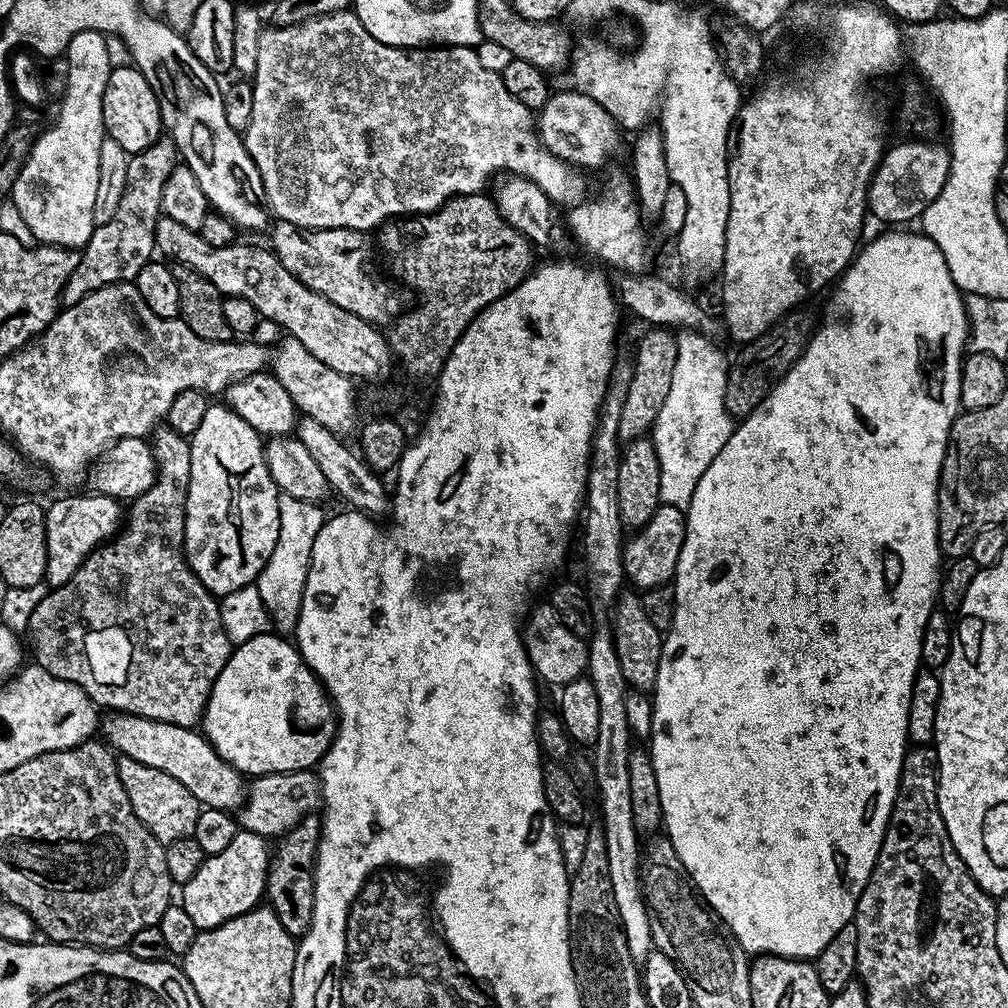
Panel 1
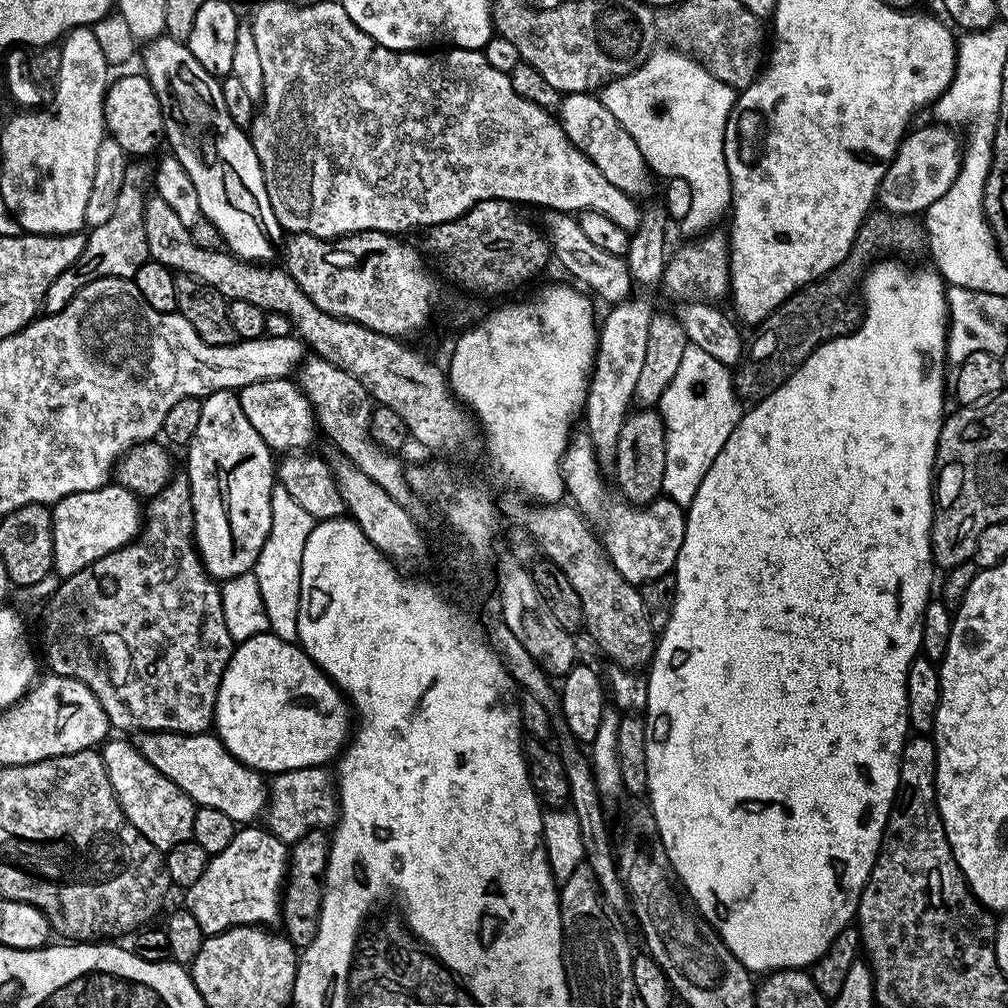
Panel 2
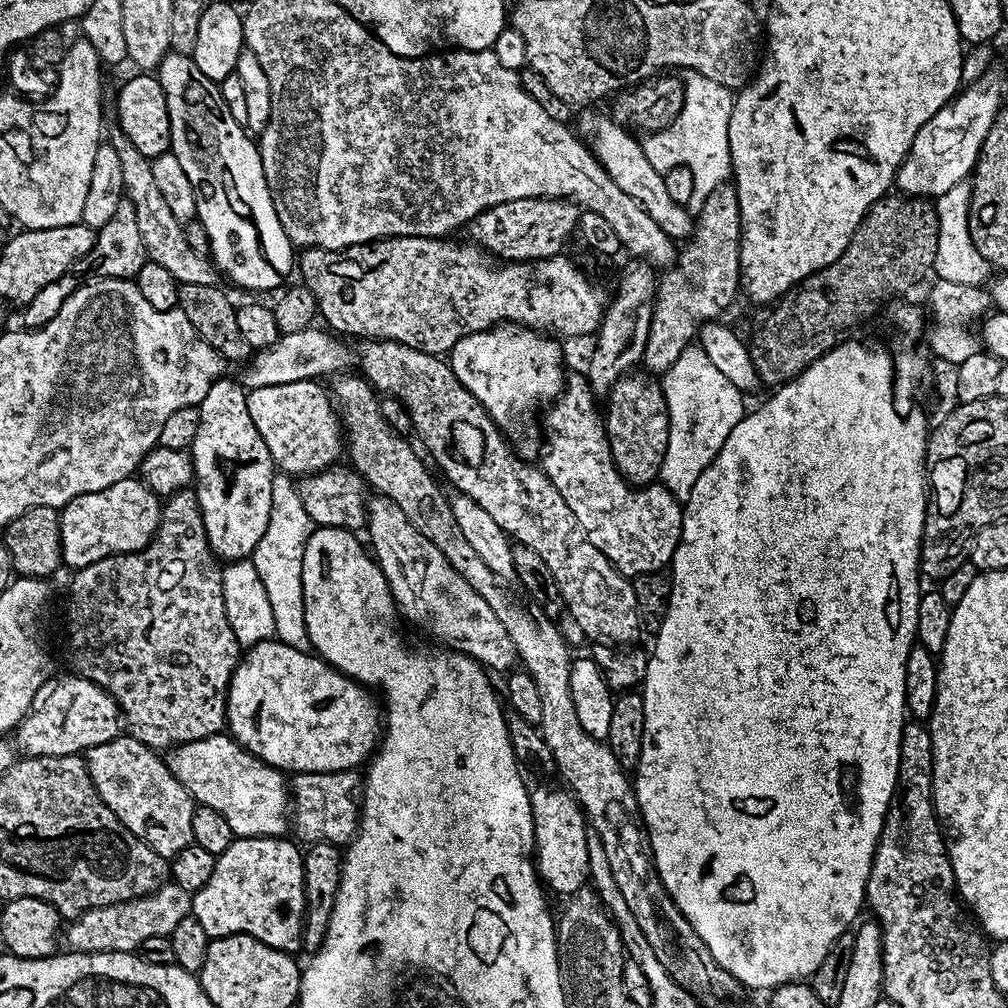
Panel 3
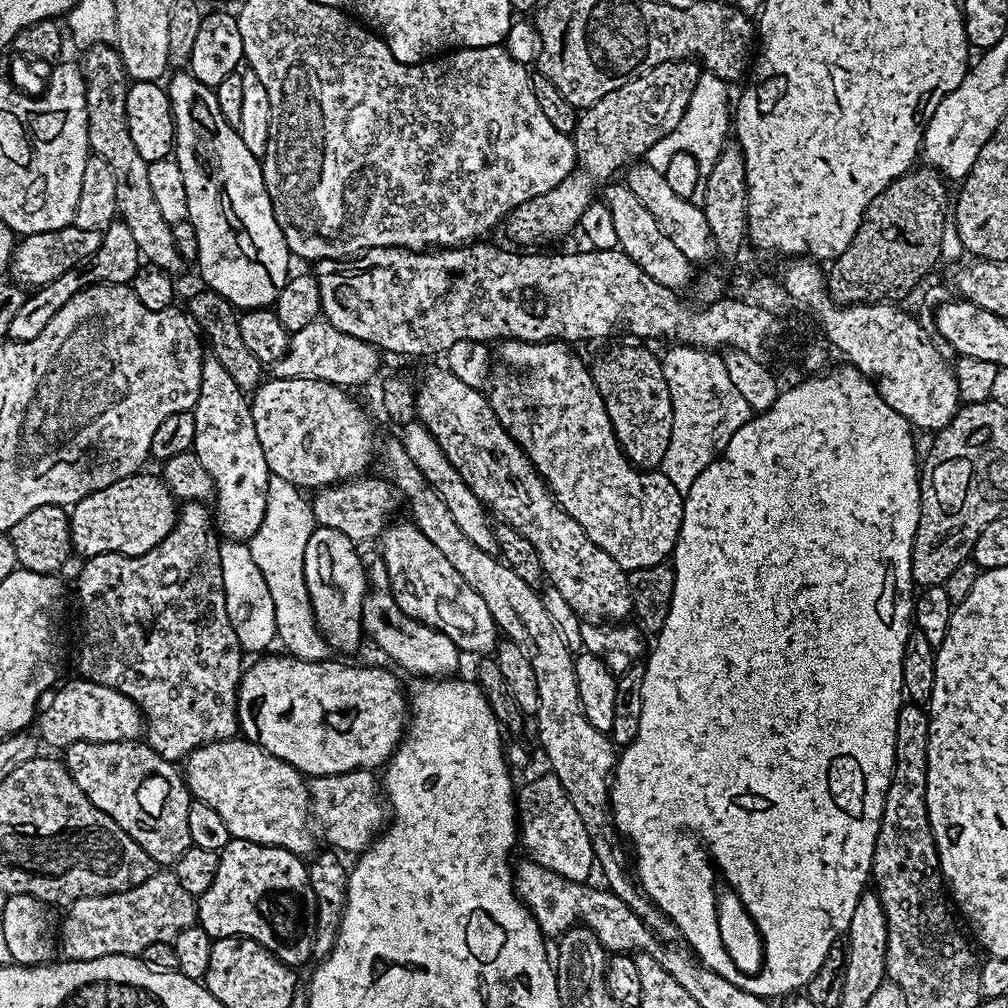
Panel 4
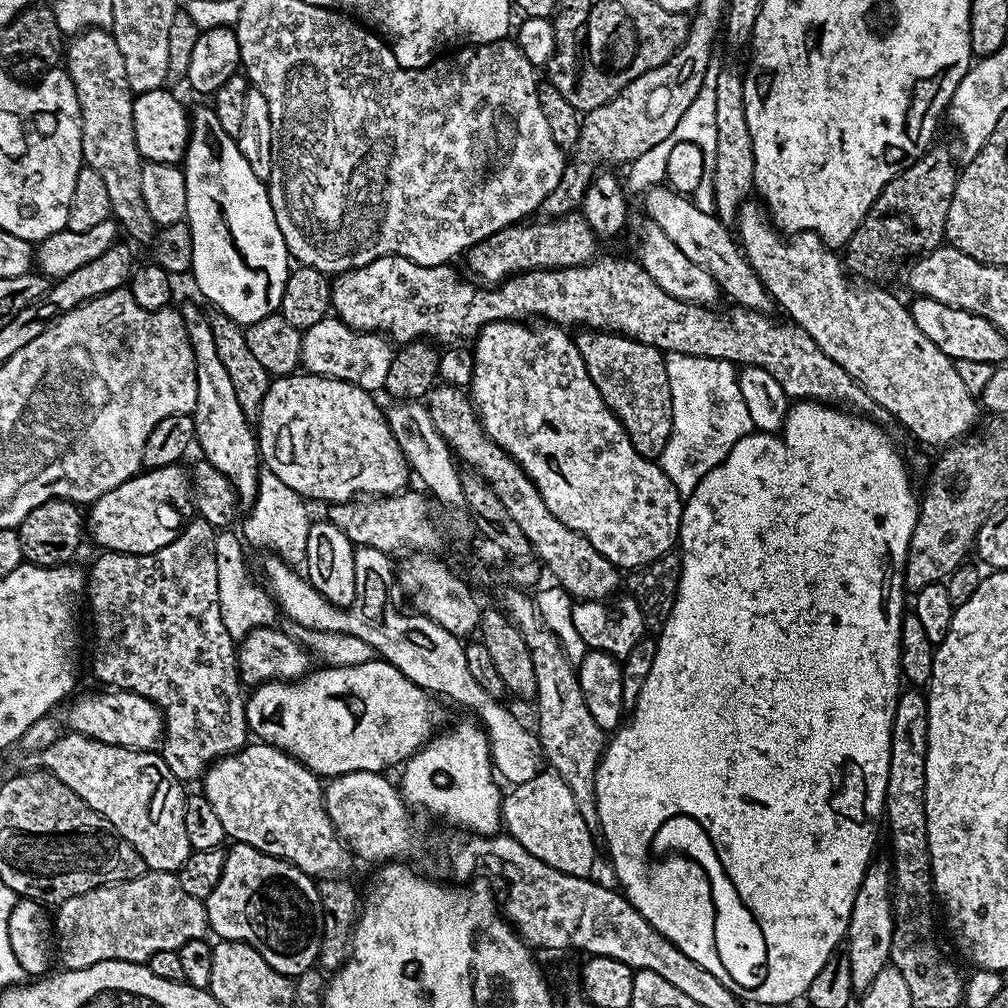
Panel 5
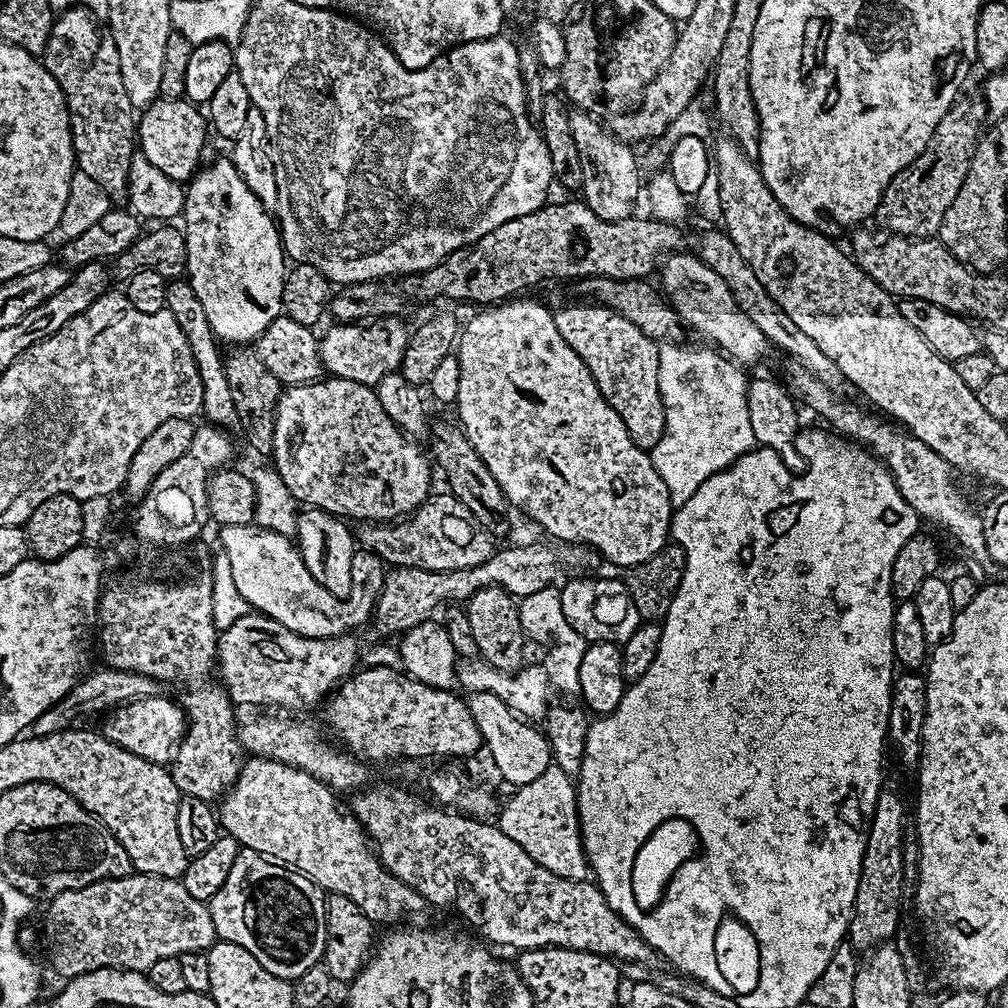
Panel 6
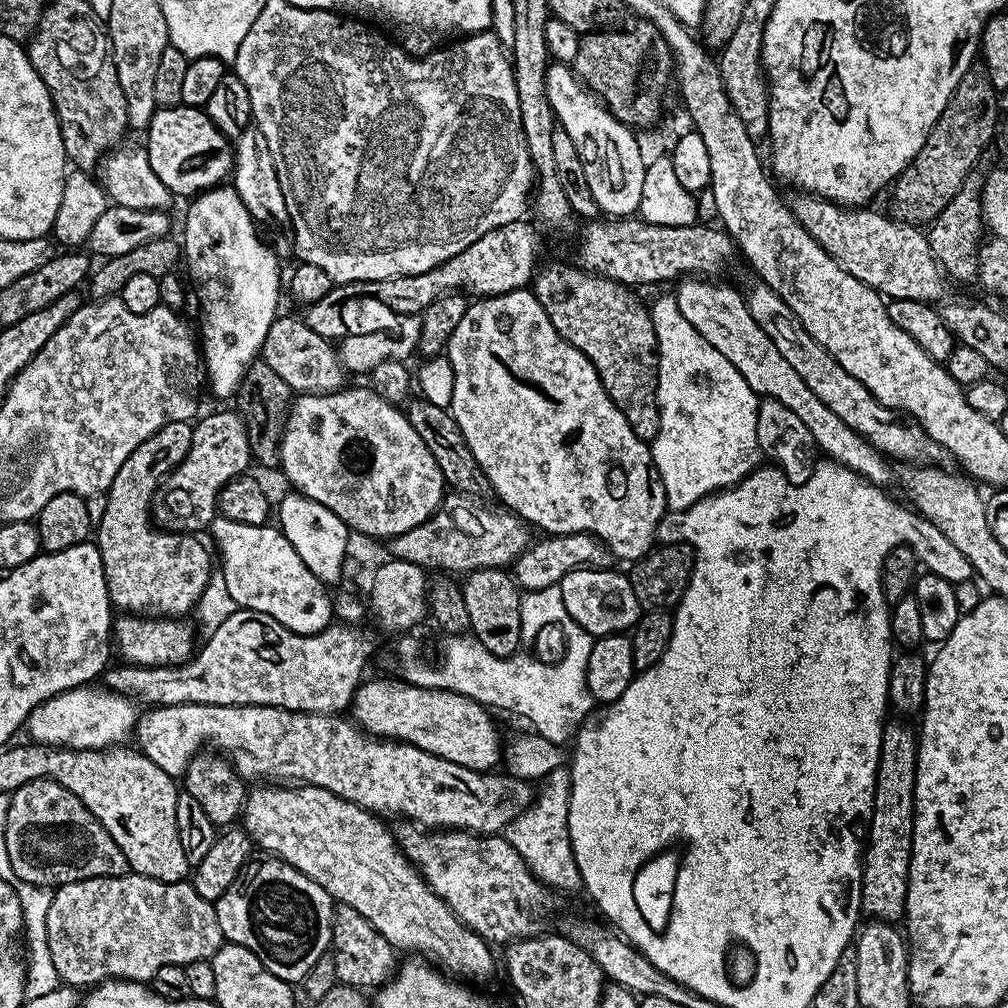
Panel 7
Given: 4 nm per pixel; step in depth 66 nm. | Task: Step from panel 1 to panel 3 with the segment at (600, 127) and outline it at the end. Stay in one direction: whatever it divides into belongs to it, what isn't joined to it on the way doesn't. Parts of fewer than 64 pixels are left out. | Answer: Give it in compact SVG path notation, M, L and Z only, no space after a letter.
M596 110L581 111L584 113L575 117L574 128L581 137L592 136L591 150L606 174L610 174L610 178L614 178L614 183L622 189L622 194L630 194L630 198L634 198L634 202L638 202L638 206L642 206L642 210L646 210L646 214L650 214L650 218L654 218L654 222L658 222L658 226L674 242L691 237L694 227L693 213L688 213L689 209L685 205L674 202L665 173L650 166L650 158L646 158L643 143L639 139L635 140L631 136L633 133L621 121L611 115L603 116L600 112L592 111Z

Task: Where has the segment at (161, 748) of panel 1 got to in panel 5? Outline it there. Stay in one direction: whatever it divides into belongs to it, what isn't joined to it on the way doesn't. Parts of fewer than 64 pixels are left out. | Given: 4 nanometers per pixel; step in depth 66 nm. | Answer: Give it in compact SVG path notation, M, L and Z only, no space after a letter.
M249 742L239 752L221 756L208 765L202 777L203 784L202 794L208 799L210 806L214 806L214 814L218 814L218 819L222 821L222 830L229 841L254 846L260 852L290 862L313 878L344 874L354 863L352 853L336 835L328 812L324 809L321 777L280 748L263 742Z

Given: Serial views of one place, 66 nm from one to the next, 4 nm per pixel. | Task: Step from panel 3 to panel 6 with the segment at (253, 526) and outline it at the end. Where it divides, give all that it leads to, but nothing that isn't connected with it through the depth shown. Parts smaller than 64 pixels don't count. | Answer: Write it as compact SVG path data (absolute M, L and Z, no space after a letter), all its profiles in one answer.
M181 278L169 283L166 307L170 314L174 314L174 322L182 326L182 334L186 334L186 342L190 342L190 350L194 354L194 362L202 378L202 416L205 416L203 419L209 424L228 426L228 423L236 420L236 411L234 397L230 394L230 382L226 382L221 345L212 332L206 310L202 310L202 302L198 302L198 294L194 294L187 279Z

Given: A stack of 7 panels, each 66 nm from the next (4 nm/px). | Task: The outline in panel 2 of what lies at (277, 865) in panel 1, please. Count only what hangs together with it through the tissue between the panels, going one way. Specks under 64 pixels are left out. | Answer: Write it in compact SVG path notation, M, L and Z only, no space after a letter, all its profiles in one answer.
M325 829L310 830L297 842L291 845L288 858L288 875L284 881L280 920L284 924L283 931L288 941L297 950L303 950L314 942L314 934L318 934L318 922L322 914L322 898L324 897L324 875L330 854L330 836Z

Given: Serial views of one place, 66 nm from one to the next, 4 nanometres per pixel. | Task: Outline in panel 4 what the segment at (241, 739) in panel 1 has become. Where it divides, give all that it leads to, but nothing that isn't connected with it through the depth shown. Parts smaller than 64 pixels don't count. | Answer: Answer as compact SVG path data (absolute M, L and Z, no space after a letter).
M264 654L259 658L253 659L256 660L252 664L252 669L245 671L240 677L240 686L236 689L236 722L239 728L239 731L242 733L243 739L251 740L253 744L256 744L260 748L264 749L265 752L268 752L274 758L278 758L282 762L286 762L290 766L294 766L302 774L307 774L309 777L314 776L329 776L330 774L338 774L339 772L355 772L357 770L376 770L381 766L387 765L389 756L396 751L397 744L400 743L405 731L406 731L406 692L405 689L400 689L400 684L387 672L384 668L355 668L352 664L339 664L335 658L329 658L327 660L319 660L318 662L306 662L305 660L299 660L296 656L289 656L287 654L279 654L280 656L268 656L272 654Z

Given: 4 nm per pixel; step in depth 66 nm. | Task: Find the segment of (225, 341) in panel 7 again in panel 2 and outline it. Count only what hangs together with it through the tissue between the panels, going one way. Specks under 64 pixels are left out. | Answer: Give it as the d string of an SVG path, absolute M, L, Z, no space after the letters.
M165 34L156 37L145 48L148 49L144 52L142 72L158 94L164 119L164 135L166 144L172 147L169 148L171 155L176 156L178 162L182 162L186 174L190 174L190 182L194 182L194 190L198 190L201 217L214 222L223 247L238 259L255 262L261 266L275 261L272 259L275 256L277 259L278 249L282 244L282 229L278 218L274 218L262 166L258 162L258 154L254 150L249 133L240 128L226 111L226 101L222 99L220 89L221 81L204 69L202 62L194 58L194 54L183 40L175 40L174 37Z

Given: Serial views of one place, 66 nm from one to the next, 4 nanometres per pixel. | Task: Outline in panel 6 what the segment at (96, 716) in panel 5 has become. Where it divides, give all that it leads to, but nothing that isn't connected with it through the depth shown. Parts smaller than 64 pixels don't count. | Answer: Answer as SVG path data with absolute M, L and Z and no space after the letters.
M163 694L147 696L141 700L130 700L107 713L108 721L102 727L102 735L118 747L125 748L138 758L146 758L161 766L173 759L176 745L186 731L186 717L183 708L175 699L167 700Z

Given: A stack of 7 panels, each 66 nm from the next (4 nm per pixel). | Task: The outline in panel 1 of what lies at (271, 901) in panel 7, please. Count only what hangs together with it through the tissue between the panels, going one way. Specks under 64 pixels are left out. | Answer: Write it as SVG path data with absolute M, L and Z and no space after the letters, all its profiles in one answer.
M237 831L234 842L222 854L205 856L198 874L182 885L178 892L179 903L194 921L197 930L216 928L230 918L238 918L265 899L268 887L268 861L270 844L267 839L253 832Z

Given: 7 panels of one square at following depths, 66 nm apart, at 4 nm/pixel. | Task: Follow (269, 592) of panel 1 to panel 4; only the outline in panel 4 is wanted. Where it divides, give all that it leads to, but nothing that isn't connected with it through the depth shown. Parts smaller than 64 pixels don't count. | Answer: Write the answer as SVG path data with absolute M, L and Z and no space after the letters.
M269 475L266 486L266 510L262 514L262 526L247 541L250 554L258 570L270 586L270 598L274 602L274 622L276 640L284 643L283 651L306 662L327 660L330 656L328 643L316 625L312 604L308 601L308 587L304 577L306 542L318 527L309 497L301 489L294 487L286 478Z

